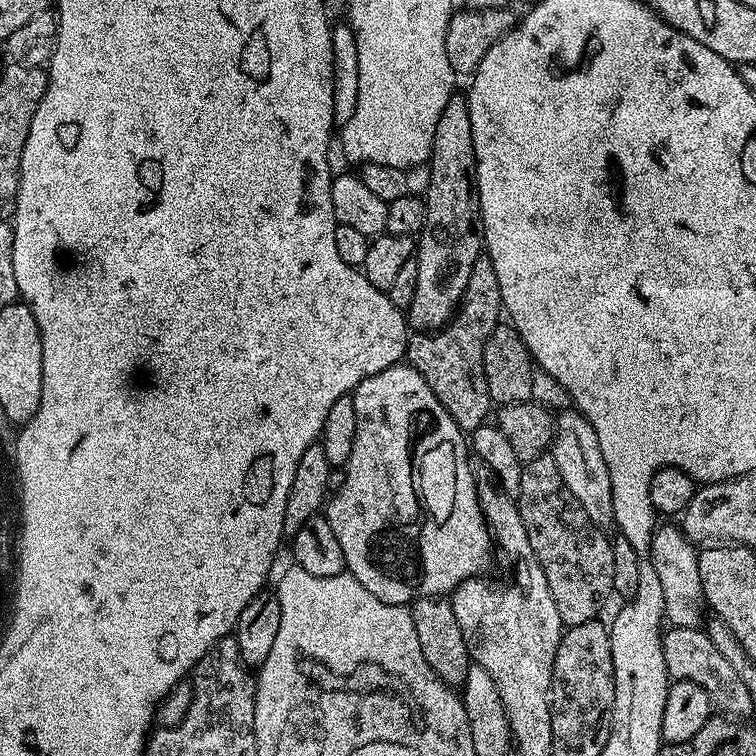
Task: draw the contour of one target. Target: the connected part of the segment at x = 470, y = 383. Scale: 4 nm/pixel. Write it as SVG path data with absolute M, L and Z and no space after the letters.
M482 254L474 262L474 270L470 270L470 282L466 282L459 308L442 331L437 334L432 330L420 330L408 337L407 363L424 375L438 402L446 406L450 418L454 418L454 422L458 422L458 426L468 434L485 423L494 408L486 386L484 343L501 323L503 307L498 274L494 274L488 255Z

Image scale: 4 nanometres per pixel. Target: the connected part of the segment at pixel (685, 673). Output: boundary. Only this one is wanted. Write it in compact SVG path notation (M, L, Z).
M672 626L663 633L660 645L668 673L674 674L676 680L689 680L702 686L702 690L708 692L717 713L728 718L744 718L740 716L751 710L754 698L750 690L742 686L742 678L738 678L738 673L730 666L730 662L726 662L726 658L718 654L718 649L715 648L714 642L710 642L707 631L699 627Z

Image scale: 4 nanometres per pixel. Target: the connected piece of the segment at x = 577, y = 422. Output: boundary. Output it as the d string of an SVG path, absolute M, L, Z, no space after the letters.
M575 410L561 411L554 420L554 435L550 445L550 454L558 466L558 474L562 474L562 482L566 482L566 490L578 498L578 506L586 510L588 517L597 526L611 525L612 519L612 487L610 486L610 470L602 458L602 446L598 446L598 434L594 434L594 426L581 412Z

